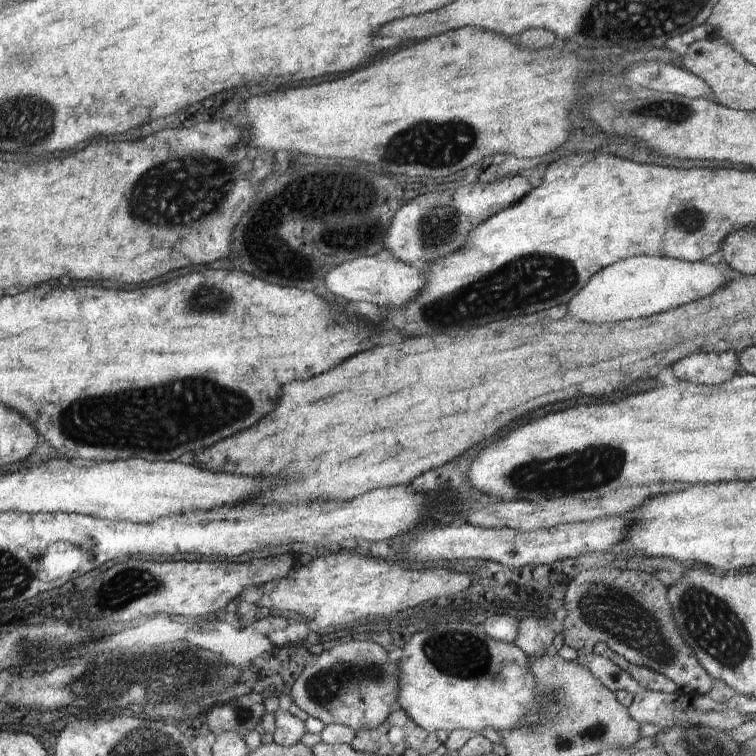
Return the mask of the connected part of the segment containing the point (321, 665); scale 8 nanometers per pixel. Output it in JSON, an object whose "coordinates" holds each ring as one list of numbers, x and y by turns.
{"coordinates":[[350,641,323,651,313,666,304,667,290,696,294,704,325,725,346,725,352,730,372,730,384,724,398,701,398,662,388,660,382,646]]}

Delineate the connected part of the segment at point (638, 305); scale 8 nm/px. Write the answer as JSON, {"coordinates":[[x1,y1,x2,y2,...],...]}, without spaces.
{"coordinates":[[634,256,600,269,600,272,592,276,588,284,572,297,566,308,568,314,580,322,620,322,628,318,660,314,664,310,710,296,724,282,726,276,714,266,708,266,706,261,690,262,672,257]]}

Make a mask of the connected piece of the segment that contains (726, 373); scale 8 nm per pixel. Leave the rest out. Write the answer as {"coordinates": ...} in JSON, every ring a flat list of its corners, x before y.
{"coordinates":[[734,352,728,354,694,354,670,366,676,378,692,380,694,384,702,386,718,386,742,371,738,356]]}

